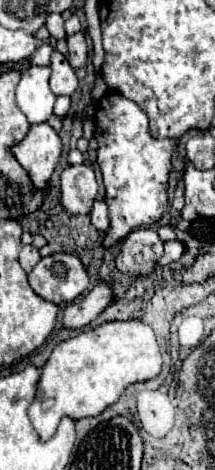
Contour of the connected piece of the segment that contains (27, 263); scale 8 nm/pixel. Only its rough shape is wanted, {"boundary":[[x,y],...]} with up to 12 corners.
{"boundary":[[24,245],[20,251],[20,265],[26,273],[40,261],[34,245]]}

